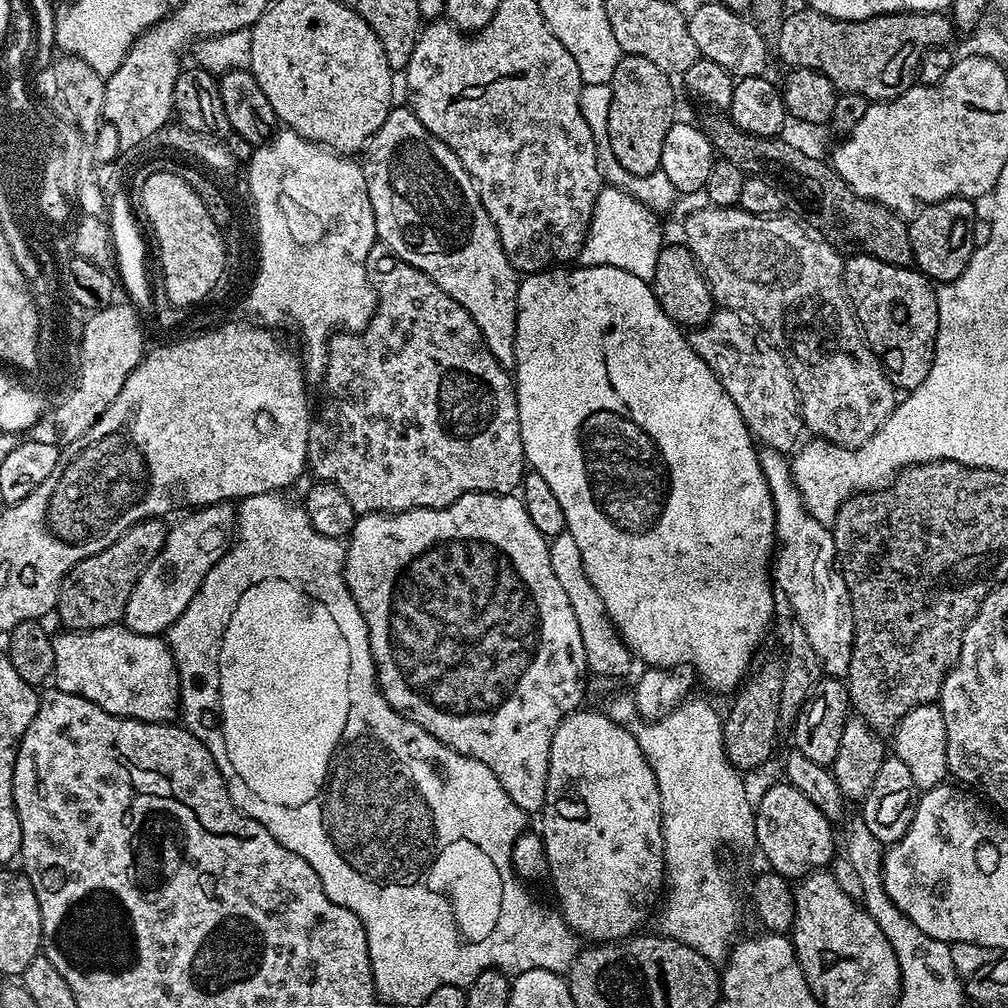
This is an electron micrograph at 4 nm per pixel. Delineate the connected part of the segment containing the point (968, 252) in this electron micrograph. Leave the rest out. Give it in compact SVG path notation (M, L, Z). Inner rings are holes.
M951 196L933 204L925 204L911 217L908 224L910 246L915 267L932 282L947 282L966 270L968 260L974 251L970 243L972 223L978 219L978 212L971 199Z

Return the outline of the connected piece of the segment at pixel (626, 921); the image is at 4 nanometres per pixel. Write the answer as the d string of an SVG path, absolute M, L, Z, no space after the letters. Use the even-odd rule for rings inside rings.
M574 710L565 716L564 721L556 725L554 730L554 742L548 745L550 756L548 757L548 785L542 805L542 817L544 816L544 852L548 855L548 868L552 871L552 888L556 891L556 900L560 903L559 915L565 925L573 933L579 934L588 942L620 942L633 934L639 933L640 928L648 920L648 911L652 908L652 899L656 891L663 889L666 884L664 870L664 835L660 824L660 795L658 794L658 782L654 778L654 770L648 765L648 759L638 746L636 736L631 727L615 724L603 711L584 712Z

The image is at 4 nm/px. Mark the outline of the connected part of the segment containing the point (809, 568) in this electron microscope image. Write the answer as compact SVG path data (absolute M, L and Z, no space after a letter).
M773 448L759 449L762 474L774 502L774 529L778 551L774 556L774 584L788 595L795 619L802 626L810 647L817 656L823 675L847 677L852 643L856 637L850 594L836 562L836 547L829 525L820 524L800 503L800 493L792 477L792 465L785 453Z

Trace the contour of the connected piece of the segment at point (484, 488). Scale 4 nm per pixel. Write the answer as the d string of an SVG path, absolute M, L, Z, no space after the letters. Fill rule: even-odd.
M391 254L373 255L370 260L370 287L376 295L376 309L369 321L368 327L359 332L338 332L328 339L328 364L324 367L324 375L322 377L322 385L324 384L324 397L320 400L320 409L315 409L314 419L308 426L308 468L313 472L317 481L325 484L333 484L338 486L338 490L342 490L342 494L346 494L346 498L350 501L350 506L354 506L354 510L358 514L395 514L398 512L406 512L410 508L445 508L450 506L458 498L462 498L471 492L499 492L501 494L512 494L519 489L520 482L524 478L526 471L526 461L524 458L524 447L522 446L522 434L520 433L520 419L518 418L518 402L516 401L516 386L513 377L510 375L509 369L503 368L498 362L498 358L494 358L494 354L490 354L490 350L486 346L486 342L480 333L480 327L474 322L474 318L470 318L470 314L458 302L454 302L454 298L450 298L450 294L446 294L446 290L442 290L431 278L422 270L418 270L414 266L405 264L396 256Z

